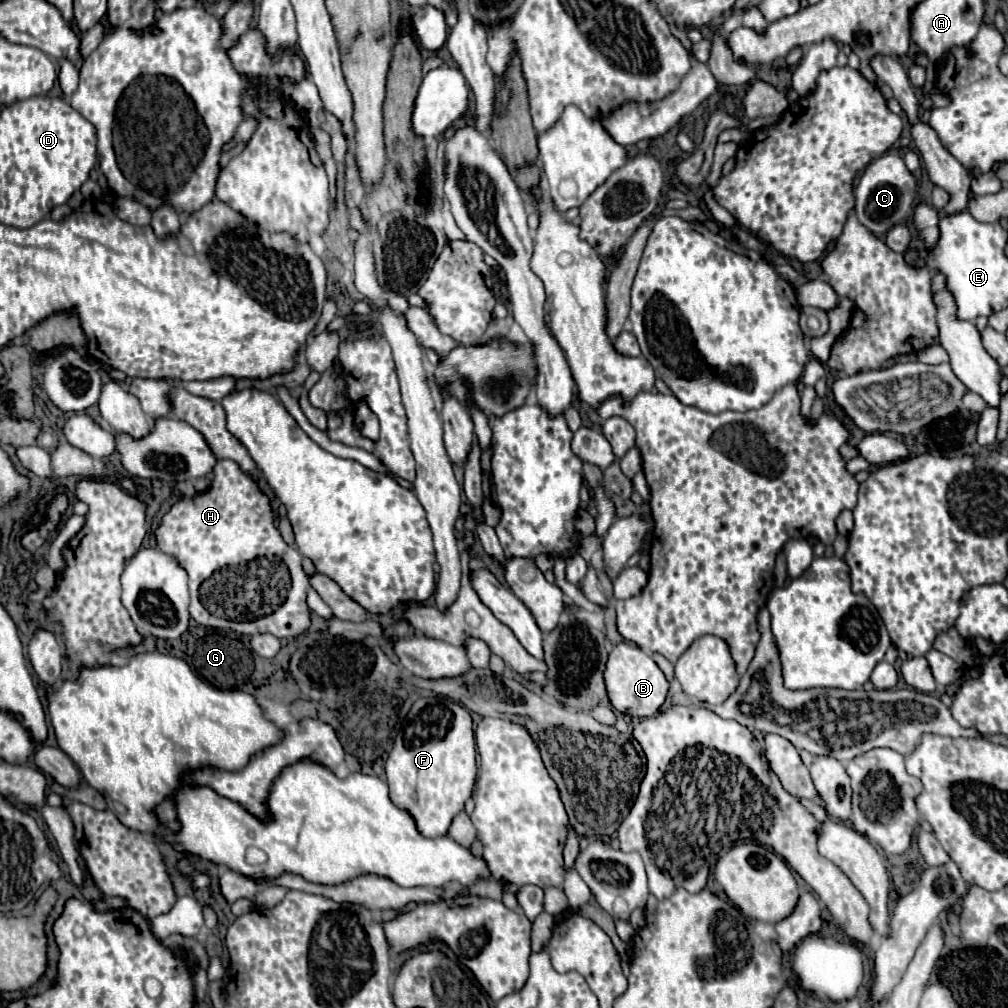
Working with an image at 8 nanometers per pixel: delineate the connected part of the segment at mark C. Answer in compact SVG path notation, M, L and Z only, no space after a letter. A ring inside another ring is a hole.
M887 152L875 158L865 168L855 188L855 214L859 222L865 228L869 228L873 234L885 234L889 228L903 222L911 214L913 200L915 200L915 188L917 188L917 180L907 170L903 158L897 152Z

